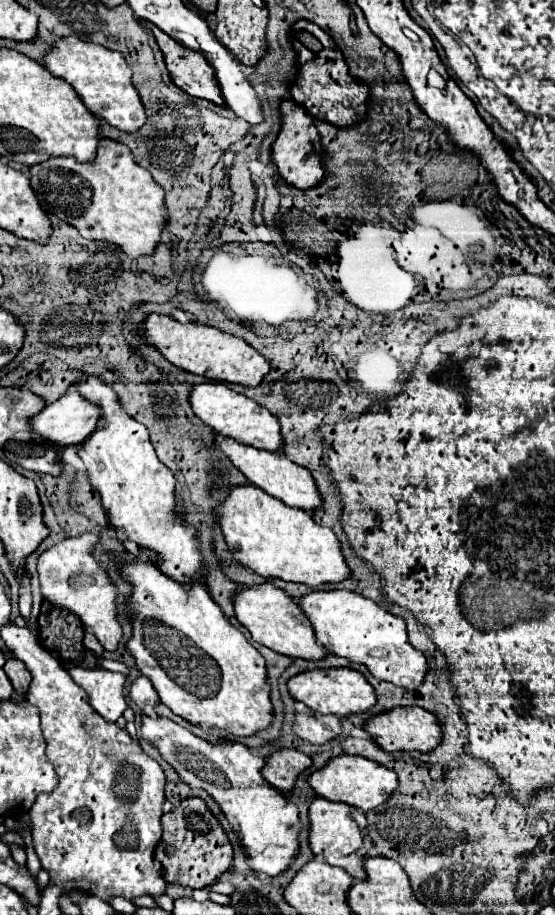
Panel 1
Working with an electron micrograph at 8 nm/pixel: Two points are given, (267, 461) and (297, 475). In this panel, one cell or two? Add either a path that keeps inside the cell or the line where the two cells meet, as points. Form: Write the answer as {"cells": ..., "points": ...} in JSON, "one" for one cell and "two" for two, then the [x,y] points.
{"cells":"one","points":[[282,471]]}

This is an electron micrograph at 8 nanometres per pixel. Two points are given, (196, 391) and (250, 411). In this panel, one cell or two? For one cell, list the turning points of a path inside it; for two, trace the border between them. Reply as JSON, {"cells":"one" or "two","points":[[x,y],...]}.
{"cells":"one","points":[[223,400]]}

